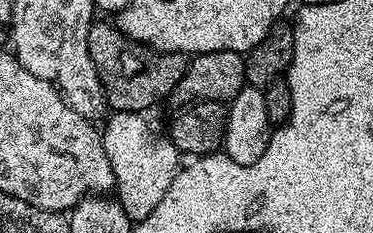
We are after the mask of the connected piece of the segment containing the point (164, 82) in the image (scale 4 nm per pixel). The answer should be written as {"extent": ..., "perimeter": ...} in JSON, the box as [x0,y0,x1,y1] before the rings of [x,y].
{"extent":[88,21,188,112],"perimeter":[[[95,21],[88,32],[88,52],[102,81],[106,104],[111,111],[137,110],[150,112],[157,102],[166,102],[180,84],[188,61],[185,54],[166,54],[128,37],[117,25]]]}

